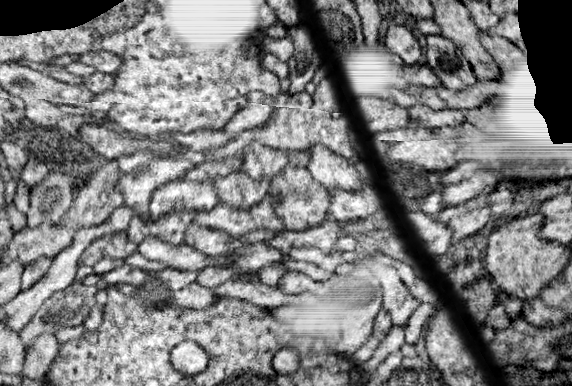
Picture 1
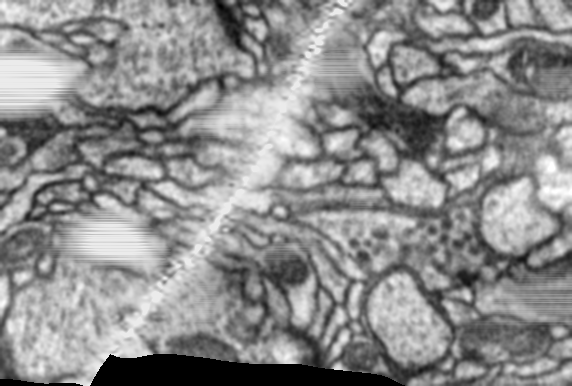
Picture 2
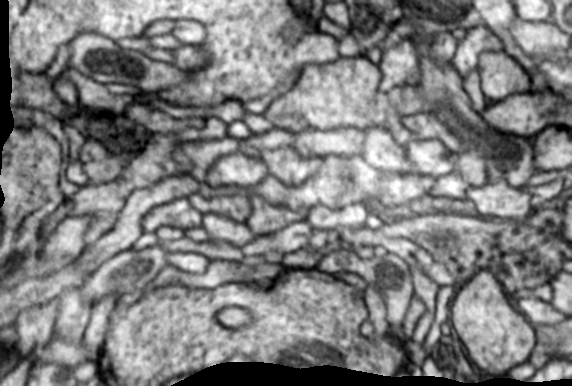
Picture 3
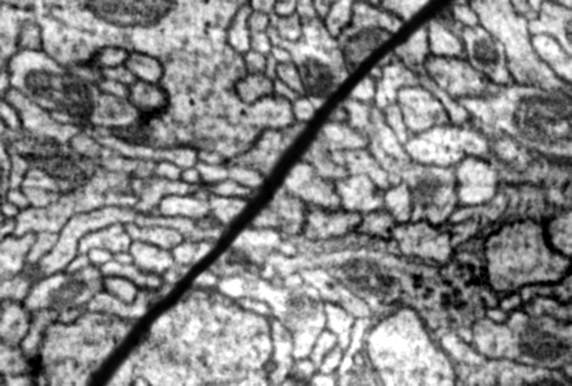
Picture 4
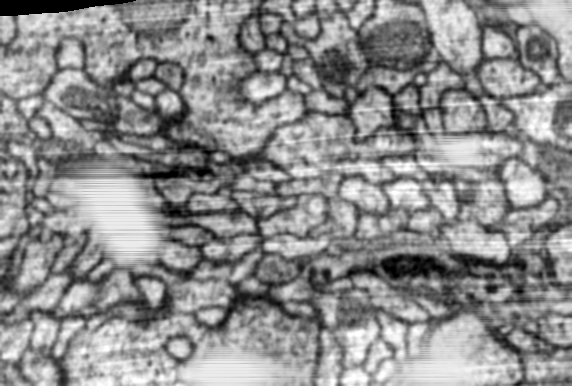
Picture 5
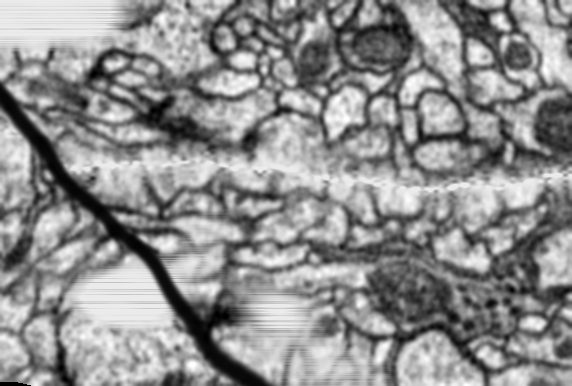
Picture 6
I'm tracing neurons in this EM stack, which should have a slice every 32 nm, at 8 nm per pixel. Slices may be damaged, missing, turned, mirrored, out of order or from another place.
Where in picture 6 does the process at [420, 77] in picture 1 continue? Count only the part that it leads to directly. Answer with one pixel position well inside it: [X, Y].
[487, 85]

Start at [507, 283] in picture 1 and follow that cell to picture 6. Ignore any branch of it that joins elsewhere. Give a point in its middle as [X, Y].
[569, 258]

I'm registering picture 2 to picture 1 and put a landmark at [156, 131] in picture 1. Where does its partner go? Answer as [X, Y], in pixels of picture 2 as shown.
[109, 106]

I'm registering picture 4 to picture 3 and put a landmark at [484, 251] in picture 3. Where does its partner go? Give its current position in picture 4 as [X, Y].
[407, 290]

